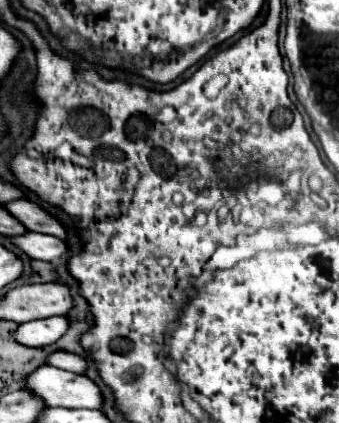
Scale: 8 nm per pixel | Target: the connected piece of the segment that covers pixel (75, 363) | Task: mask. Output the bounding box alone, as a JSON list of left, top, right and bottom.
[46,351,88,373]

